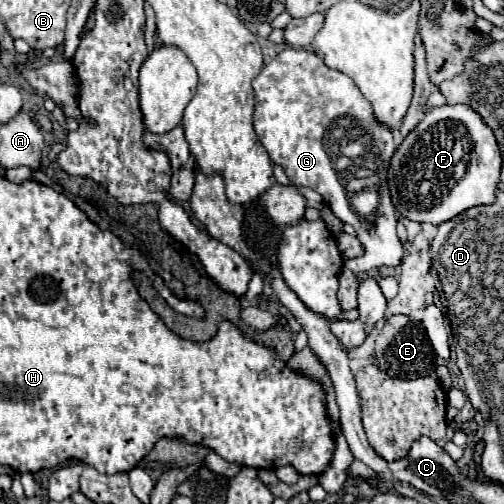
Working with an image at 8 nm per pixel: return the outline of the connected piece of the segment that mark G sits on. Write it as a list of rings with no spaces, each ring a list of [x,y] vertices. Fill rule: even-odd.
[[[287,48],[279,52],[253,80],[255,90],[255,114],[253,124],[261,144],[267,148],[269,158],[281,164],[291,184],[307,186],[329,202],[333,214],[351,224],[363,244],[363,256],[345,260],[344,265],[351,268],[357,276],[363,272],[377,270],[381,266],[397,268],[403,258],[403,244],[397,238],[395,224],[397,212],[391,204],[391,194],[387,188],[387,168],[395,152],[393,134],[389,128],[373,120],[371,104],[361,96],[355,82],[323,64],[323,60],[301,48]],[[339,118],[351,118],[355,122],[347,124],[347,134],[343,130],[333,136],[333,124]],[[351,178],[373,178],[373,188],[377,188],[381,204],[373,214],[373,224],[367,224],[353,210],[349,200],[349,180]]]

